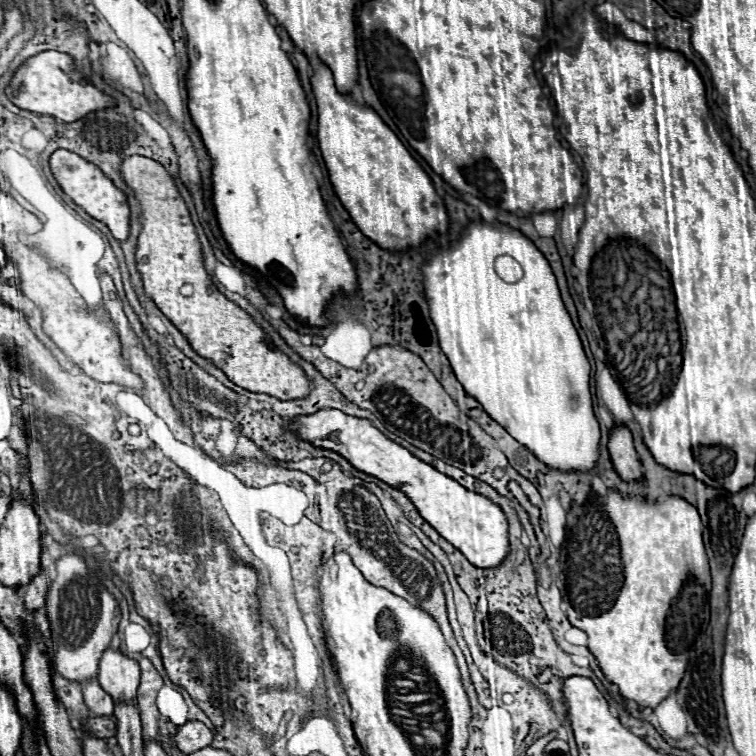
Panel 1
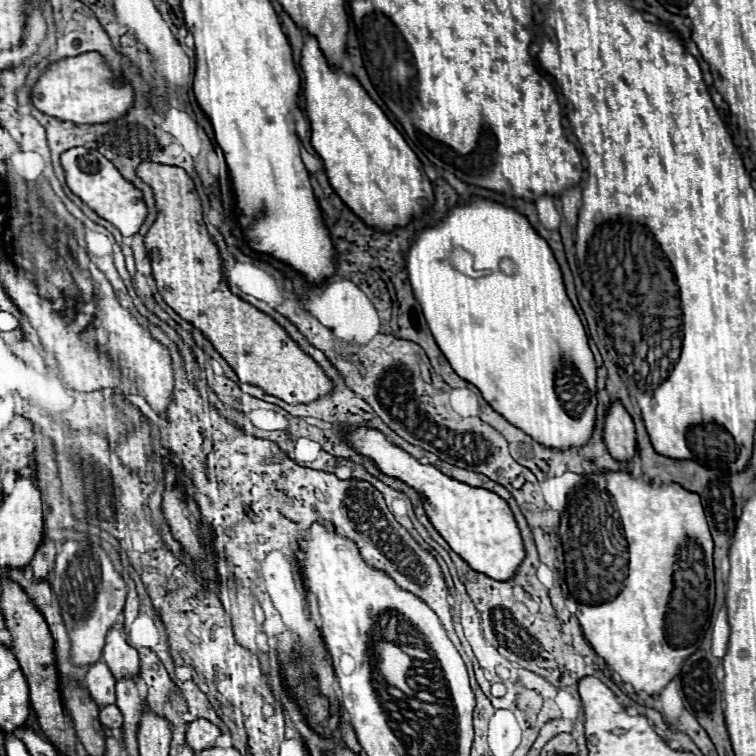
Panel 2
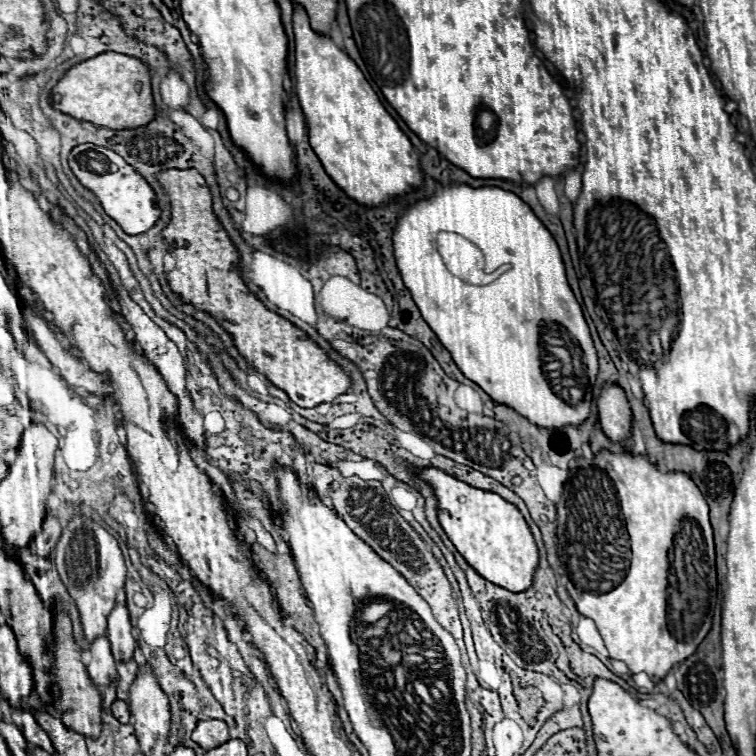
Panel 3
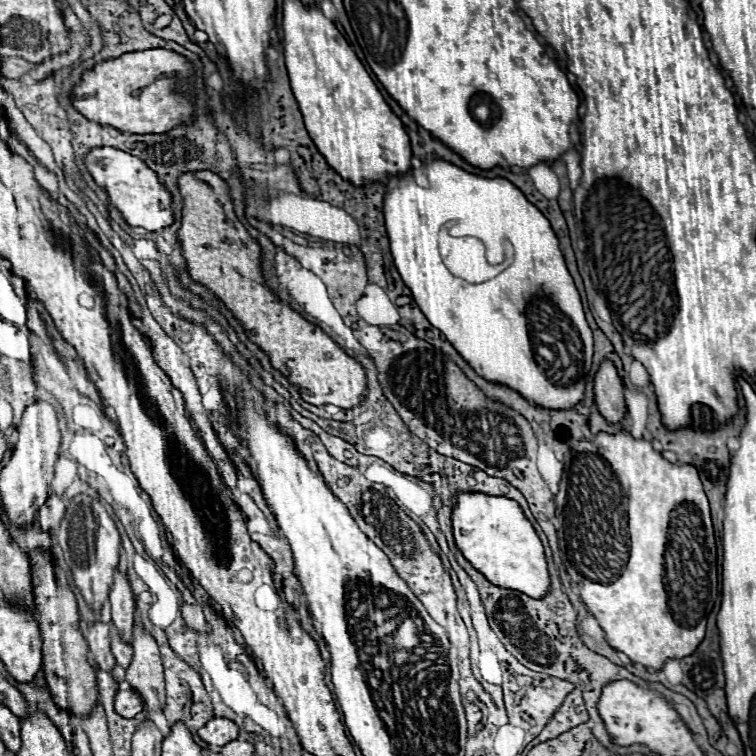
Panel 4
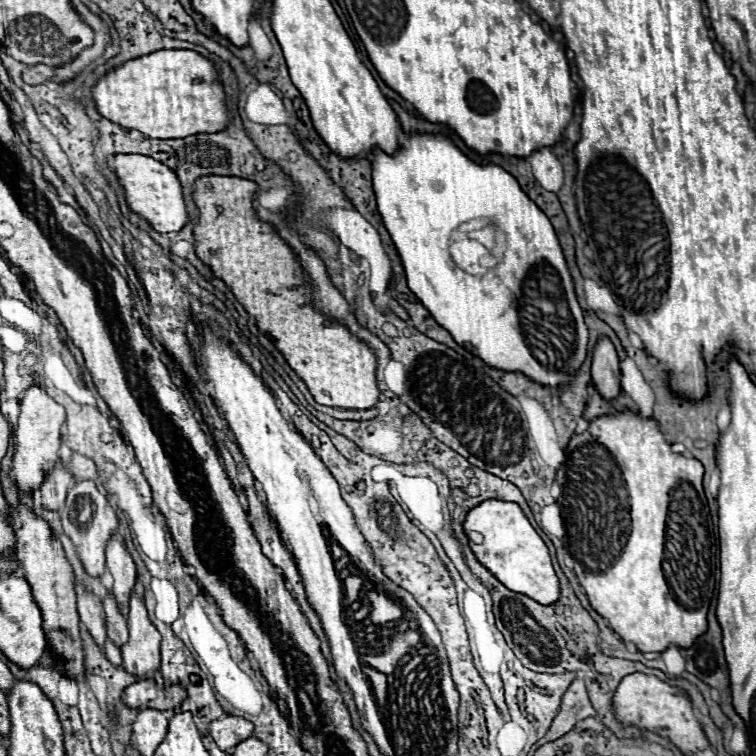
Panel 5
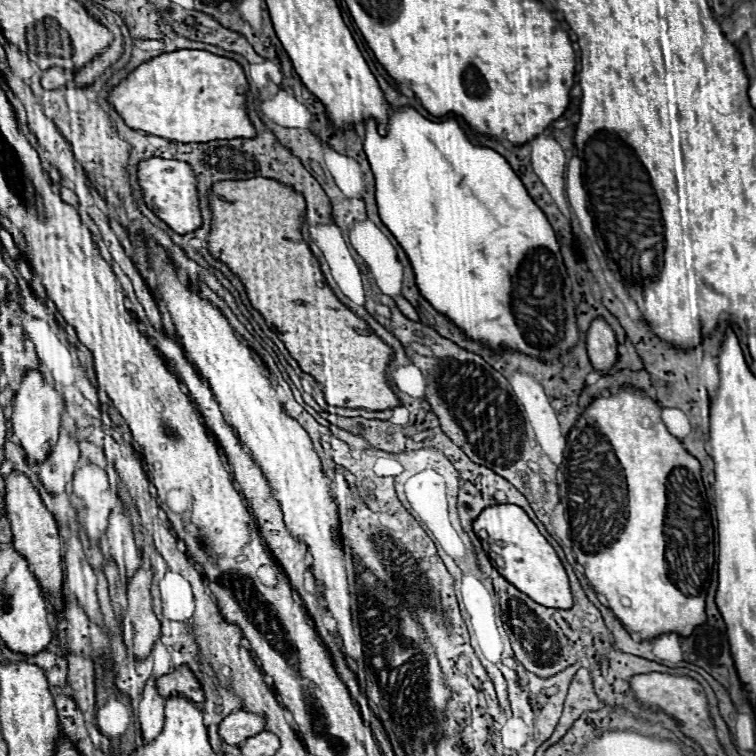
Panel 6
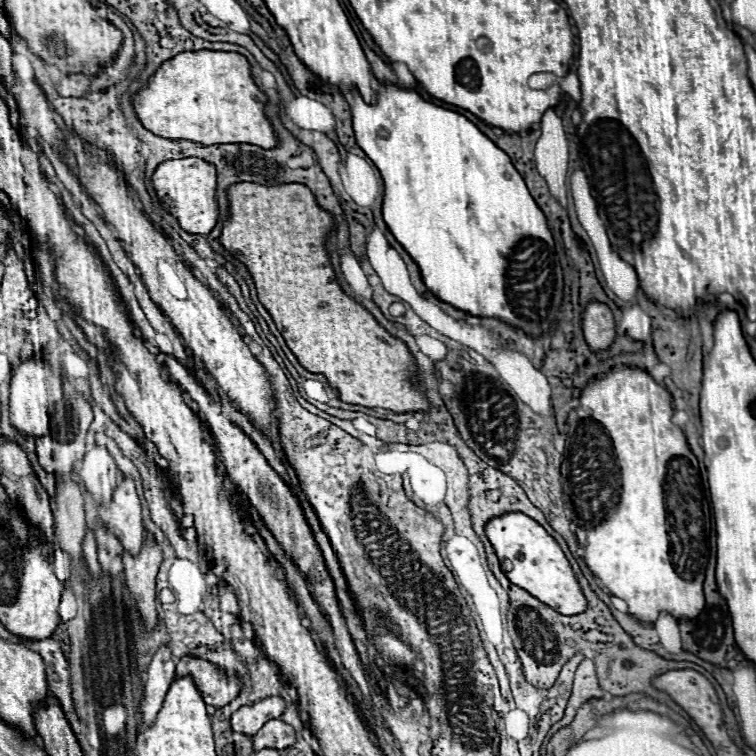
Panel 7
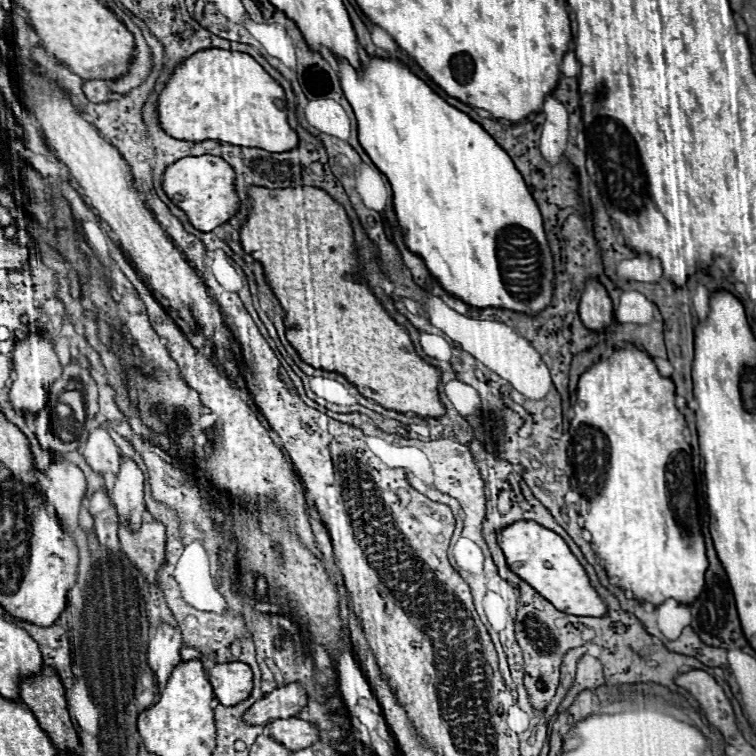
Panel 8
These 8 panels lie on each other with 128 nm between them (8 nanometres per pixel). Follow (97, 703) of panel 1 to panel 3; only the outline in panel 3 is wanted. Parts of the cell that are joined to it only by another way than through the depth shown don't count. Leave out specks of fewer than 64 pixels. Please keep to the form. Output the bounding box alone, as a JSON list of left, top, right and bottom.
[88,636,116,688]

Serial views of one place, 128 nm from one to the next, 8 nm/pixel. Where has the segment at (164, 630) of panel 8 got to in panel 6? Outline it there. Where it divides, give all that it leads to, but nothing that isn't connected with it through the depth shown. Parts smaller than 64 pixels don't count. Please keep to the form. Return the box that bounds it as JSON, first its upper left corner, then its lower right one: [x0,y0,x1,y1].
[138,676,164,742]

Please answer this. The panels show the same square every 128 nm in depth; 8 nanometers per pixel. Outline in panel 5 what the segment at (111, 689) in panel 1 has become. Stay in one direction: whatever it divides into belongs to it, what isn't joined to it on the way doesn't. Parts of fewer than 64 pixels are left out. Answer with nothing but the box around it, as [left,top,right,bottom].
[106,534,136,616]

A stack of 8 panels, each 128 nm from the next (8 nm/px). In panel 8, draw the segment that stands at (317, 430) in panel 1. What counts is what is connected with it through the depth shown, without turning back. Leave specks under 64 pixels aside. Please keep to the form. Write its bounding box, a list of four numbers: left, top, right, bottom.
[498,522,608,616]

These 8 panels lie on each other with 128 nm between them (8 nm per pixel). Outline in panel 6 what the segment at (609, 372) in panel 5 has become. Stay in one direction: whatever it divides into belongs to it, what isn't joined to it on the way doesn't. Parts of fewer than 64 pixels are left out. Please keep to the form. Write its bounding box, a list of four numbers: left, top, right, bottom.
[586,318,616,372]

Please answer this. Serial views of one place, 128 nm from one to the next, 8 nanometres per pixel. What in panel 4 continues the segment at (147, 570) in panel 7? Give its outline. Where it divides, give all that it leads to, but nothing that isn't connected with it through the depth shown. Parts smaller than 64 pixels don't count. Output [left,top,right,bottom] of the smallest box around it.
[126,622,166,712]

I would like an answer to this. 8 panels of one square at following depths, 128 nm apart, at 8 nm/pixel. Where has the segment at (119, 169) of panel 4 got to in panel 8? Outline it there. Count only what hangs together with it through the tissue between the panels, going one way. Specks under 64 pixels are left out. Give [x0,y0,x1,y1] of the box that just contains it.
[162,156,240,232]

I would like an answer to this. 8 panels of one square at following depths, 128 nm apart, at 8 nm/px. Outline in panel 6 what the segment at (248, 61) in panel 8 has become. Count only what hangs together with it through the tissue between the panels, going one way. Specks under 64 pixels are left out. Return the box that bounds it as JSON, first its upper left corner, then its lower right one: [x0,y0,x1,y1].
[108,50,256,142]

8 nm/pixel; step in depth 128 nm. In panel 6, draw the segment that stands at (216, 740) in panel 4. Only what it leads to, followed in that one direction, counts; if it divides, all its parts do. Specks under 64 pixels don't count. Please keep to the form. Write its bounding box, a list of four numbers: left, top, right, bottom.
[220,710,266,744]

